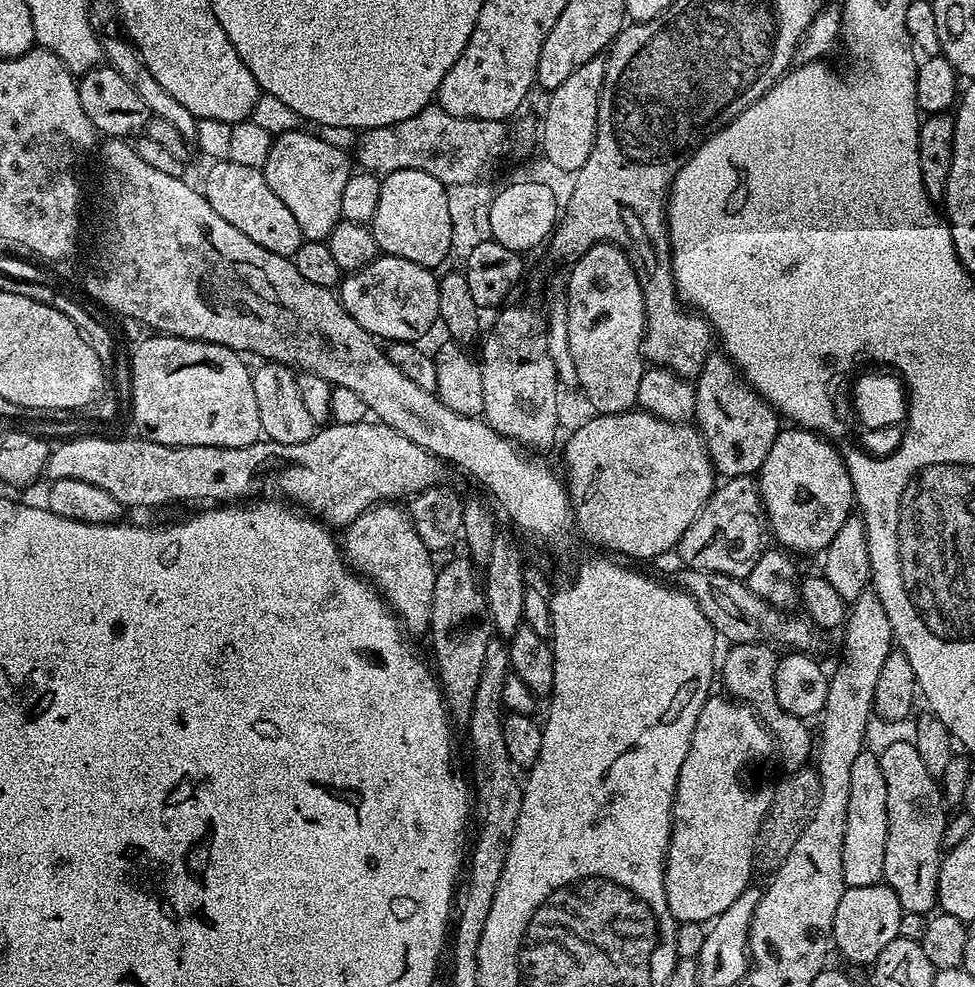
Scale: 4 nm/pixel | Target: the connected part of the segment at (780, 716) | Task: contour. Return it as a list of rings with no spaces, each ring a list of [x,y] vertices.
[[[733,644],[727,649],[729,652],[722,656],[722,663],[718,668],[718,676],[724,679],[723,691],[731,699],[749,705],[757,713],[765,728],[771,733],[775,751],[780,751],[780,760],[788,770],[803,768],[809,763],[810,753],[814,748],[814,736],[808,733],[803,719],[791,716],[782,706],[778,706],[774,694],[774,674],[778,652],[770,644]]]

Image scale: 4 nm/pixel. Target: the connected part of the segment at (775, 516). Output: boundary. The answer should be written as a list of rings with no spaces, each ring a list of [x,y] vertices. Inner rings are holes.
[[[795,426],[785,427],[774,438],[774,446],[770,446],[770,454],[766,454],[766,462],[762,462],[758,473],[760,501],[764,504],[764,515],[767,527],[781,549],[789,553],[817,552],[823,553],[834,542],[834,534],[842,527],[842,522],[853,511],[854,497],[852,479],[848,473],[845,457],[840,457],[837,445],[818,432],[809,432],[807,428]]]

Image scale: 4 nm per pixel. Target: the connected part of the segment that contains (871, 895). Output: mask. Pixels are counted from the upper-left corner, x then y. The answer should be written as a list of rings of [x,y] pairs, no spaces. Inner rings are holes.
[[[883,882],[874,886],[845,887],[842,902],[838,902],[838,910],[834,910],[831,943],[835,951],[837,948],[852,964],[875,964],[878,954],[882,954],[885,946],[900,935],[898,922],[901,911],[898,898]]]

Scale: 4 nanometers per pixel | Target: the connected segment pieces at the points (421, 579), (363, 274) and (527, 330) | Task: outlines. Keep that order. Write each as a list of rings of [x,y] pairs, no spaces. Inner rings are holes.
[[[381,502],[366,509],[343,529],[342,551],[352,571],[370,578],[372,587],[384,597],[409,633],[429,631],[438,568],[435,563],[432,565],[433,553],[418,538],[414,522],[399,503]]]
[[[381,254],[370,266],[345,275],[338,285],[338,299],[362,330],[381,341],[419,341],[440,319],[437,273],[397,256]]]
[[[516,304],[513,308],[504,306],[499,309],[500,317],[496,325],[483,337],[484,349],[478,352],[478,363],[482,374],[482,398],[484,399],[483,419],[488,421],[498,434],[507,440],[519,444],[528,450],[548,448],[556,440],[556,432],[560,428],[558,414],[558,381],[554,364],[548,353],[548,329],[546,320],[538,311],[523,308]]]

